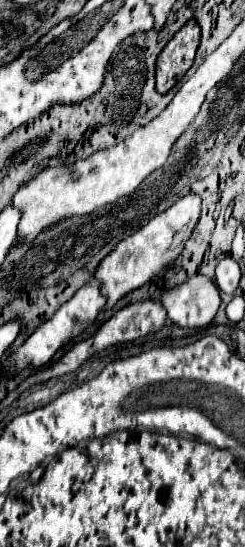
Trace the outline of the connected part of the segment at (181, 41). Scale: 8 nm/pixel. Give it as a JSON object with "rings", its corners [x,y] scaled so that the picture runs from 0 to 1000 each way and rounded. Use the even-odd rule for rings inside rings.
{"rings":[[[759,40],[702,73],[669,84],[637,113],[637,165],[678,172],[710,154],[759,135],[784,121],[800,88],[816,80],[816,48],[808,40]]]}

